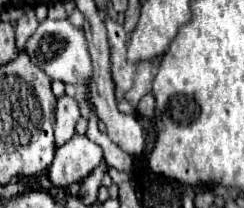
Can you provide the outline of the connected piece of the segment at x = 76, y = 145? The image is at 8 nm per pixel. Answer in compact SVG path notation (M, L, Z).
M76 134L70 142L56 150L50 166L50 180L56 186L68 188L74 182L82 182L102 160L104 150L88 136Z

